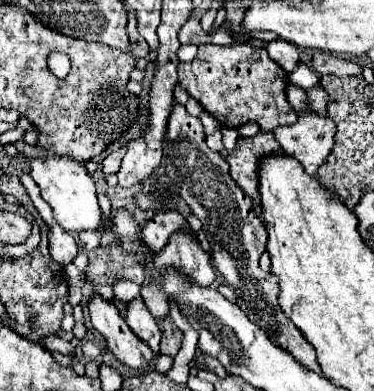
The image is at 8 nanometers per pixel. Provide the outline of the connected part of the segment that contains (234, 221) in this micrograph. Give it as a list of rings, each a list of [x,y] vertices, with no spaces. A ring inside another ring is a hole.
[[[179,103],[173,105],[173,113],[169,117],[163,161],[165,175],[177,181],[179,195],[187,201],[193,215],[203,223],[205,237],[211,245],[213,265],[235,289],[237,305],[259,329],[267,333],[269,339],[273,339],[277,347],[291,353],[299,363],[313,369],[315,373],[321,373],[313,345],[309,345],[303,333],[293,327],[277,303],[277,277],[265,273],[259,267],[259,257],[265,251],[265,227],[253,207],[251,197],[229,177],[229,163],[217,151],[207,147],[201,121],[191,117]]]

